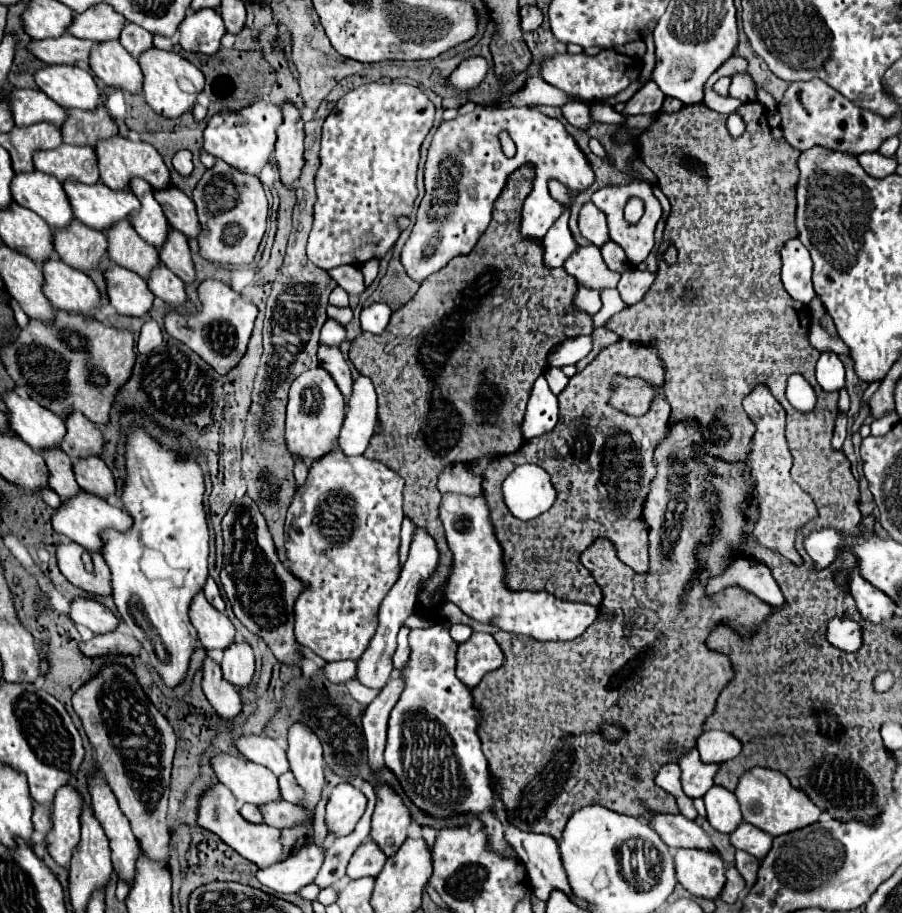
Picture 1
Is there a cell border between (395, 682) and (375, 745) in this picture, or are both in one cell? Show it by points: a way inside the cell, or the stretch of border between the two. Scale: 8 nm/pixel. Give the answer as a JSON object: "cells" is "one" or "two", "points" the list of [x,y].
{"cells":"one","points":[[386,707]]}

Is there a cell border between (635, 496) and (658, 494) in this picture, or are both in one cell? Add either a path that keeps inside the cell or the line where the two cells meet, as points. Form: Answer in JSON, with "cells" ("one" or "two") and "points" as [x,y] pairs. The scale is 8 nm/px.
{"cells":"two","points":[[648,550],[648,526],[645,521],[642,521],[642,511],[643,504],[649,493],[649,484],[652,483],[656,474],[653,452],[662,440]]}

